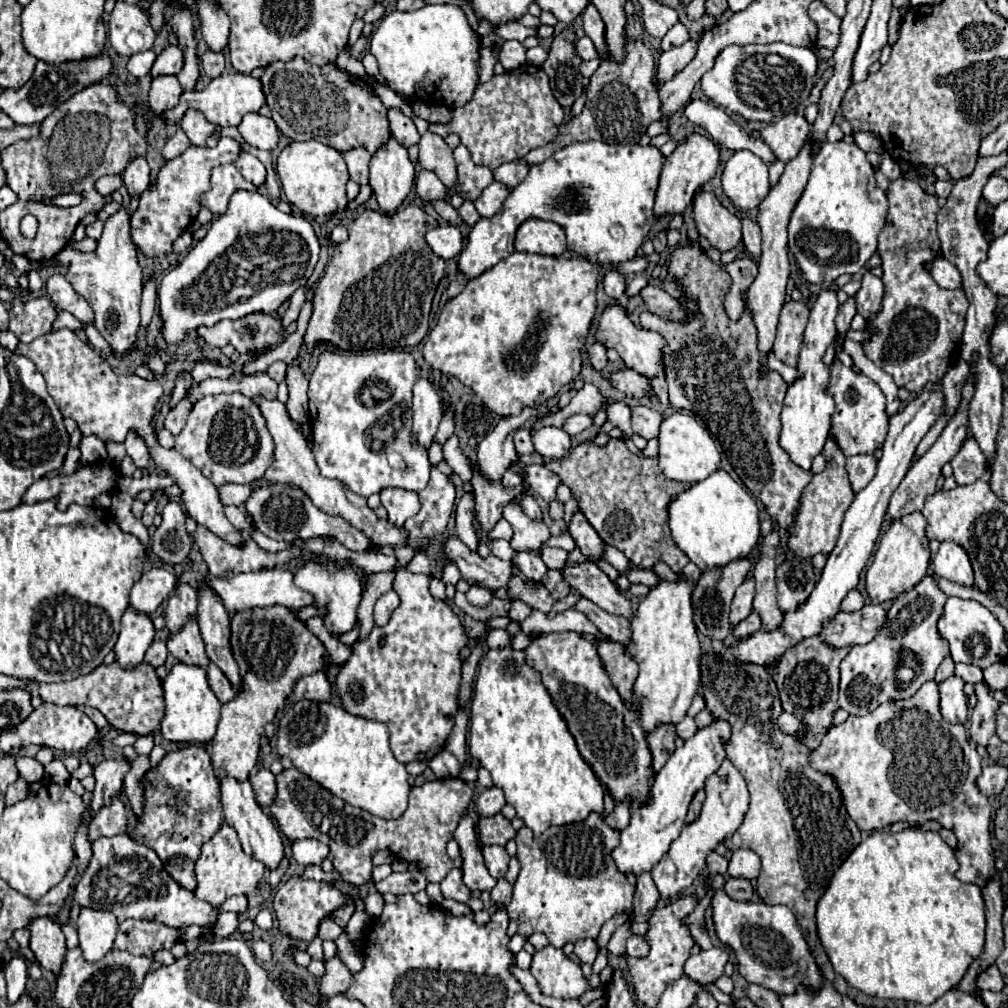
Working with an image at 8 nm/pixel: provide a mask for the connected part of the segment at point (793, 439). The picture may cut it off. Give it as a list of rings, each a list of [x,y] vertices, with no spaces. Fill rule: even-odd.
[[[824,290],[816,302],[810,306],[810,322],[804,332],[804,344],[800,350],[798,366],[796,370],[800,376],[788,386],[780,420],[782,420],[782,434],[780,434],[780,446],[788,452],[788,456],[804,470],[810,470],[812,458],[818,456],[824,448],[824,442],[828,438],[828,420],[832,420],[832,396],[828,396],[828,364],[822,362],[822,356],[826,354],[828,346],[836,338],[836,326],[834,318],[838,312],[838,300],[836,292]]]

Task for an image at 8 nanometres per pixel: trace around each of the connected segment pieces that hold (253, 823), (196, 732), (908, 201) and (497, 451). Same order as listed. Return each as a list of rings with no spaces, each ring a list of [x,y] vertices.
[[[224,776],[224,780],[220,780],[220,790],[222,790],[222,808],[224,808],[226,824],[230,824],[238,832],[238,838],[240,838],[244,852],[258,858],[260,862],[264,862],[266,868],[274,870],[280,864],[280,860],[284,858],[282,838],[280,838],[280,832],[276,830],[276,826],[272,824],[272,820],[258,806],[250,780],[238,782],[232,776]]]
[[[178,662],[162,680],[164,700],[166,700],[166,716],[162,720],[162,736],[166,740],[180,740],[186,744],[204,744],[212,740],[216,734],[216,724],[220,720],[220,700],[208,686],[206,670],[194,664]]]
[[[898,178],[890,182],[888,190],[888,216],[886,224],[880,232],[878,250],[882,256],[882,270],[884,270],[884,298],[880,312],[876,316],[870,316],[866,320],[866,332],[870,334],[870,340],[862,344],[866,356],[882,368],[886,374],[894,378],[898,386],[904,386],[910,392],[920,392],[926,382],[940,380],[950,362],[956,354],[962,330],[964,330],[964,316],[968,310],[968,300],[964,296],[964,290],[944,290],[940,288],[930,272],[924,268],[926,262],[934,260],[936,254],[940,254],[940,240],[936,236],[936,214],[938,214],[936,196],[924,192],[920,182]]]
[[[538,406],[524,408],[524,412],[516,416],[502,416],[496,428],[480,442],[478,446],[478,460],[476,460],[476,470],[486,476],[488,480],[500,480],[508,466],[518,460],[518,454],[514,450],[512,436],[514,432],[524,426],[524,422],[532,416],[538,414]]]

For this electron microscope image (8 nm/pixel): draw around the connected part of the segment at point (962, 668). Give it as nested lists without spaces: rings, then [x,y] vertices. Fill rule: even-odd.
[[[956,664],[956,676],[960,676],[964,682],[970,682],[970,684],[984,680],[982,670],[976,668],[974,664]]]

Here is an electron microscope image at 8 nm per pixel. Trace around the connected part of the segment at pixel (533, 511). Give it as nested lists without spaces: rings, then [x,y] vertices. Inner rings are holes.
[[[524,496],[522,502],[520,502],[520,508],[522,508],[522,512],[524,512],[528,518],[532,518],[532,520],[542,520],[542,510],[540,510],[540,506],[538,506],[538,502],[536,502],[534,496]]]

